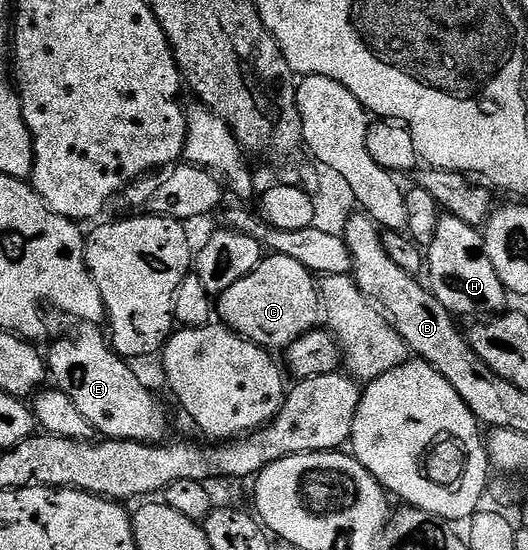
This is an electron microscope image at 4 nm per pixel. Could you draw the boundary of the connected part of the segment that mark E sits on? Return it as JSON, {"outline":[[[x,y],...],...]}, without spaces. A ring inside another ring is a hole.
{"outline":[[[83,324],[78,327],[80,330],[76,334],[71,334],[68,338],[59,338],[55,342],[55,347],[51,350],[51,355],[46,355],[45,361],[49,367],[50,377],[55,378],[54,385],[73,404],[77,404],[77,412],[89,420],[91,427],[96,430],[104,439],[118,440],[121,442],[149,442],[159,444],[164,441],[167,434],[167,410],[147,391],[147,386],[135,375],[135,370],[130,361],[120,358],[115,353],[110,341],[99,331],[100,327],[95,324]]]}

